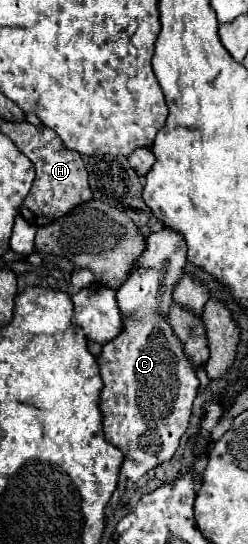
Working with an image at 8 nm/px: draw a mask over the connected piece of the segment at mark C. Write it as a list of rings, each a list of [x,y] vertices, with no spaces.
[[[164,226],[154,232],[146,240],[146,252],[136,262],[132,276],[124,286],[118,288],[120,310],[124,312],[124,332],[102,346],[102,354],[96,358],[102,374],[104,388],[100,392],[100,412],[104,424],[104,436],[110,444],[122,450],[124,464],[122,474],[128,480],[140,480],[148,474],[148,470],[160,466],[170,460],[178,448],[180,436],[188,428],[188,418],[192,414],[192,402],[198,392],[198,378],[182,354],[182,344],[176,340],[172,328],[168,328],[164,314],[168,312],[168,304],[172,302],[172,288],[180,280],[182,270],[186,266],[186,242],[180,232]]]

